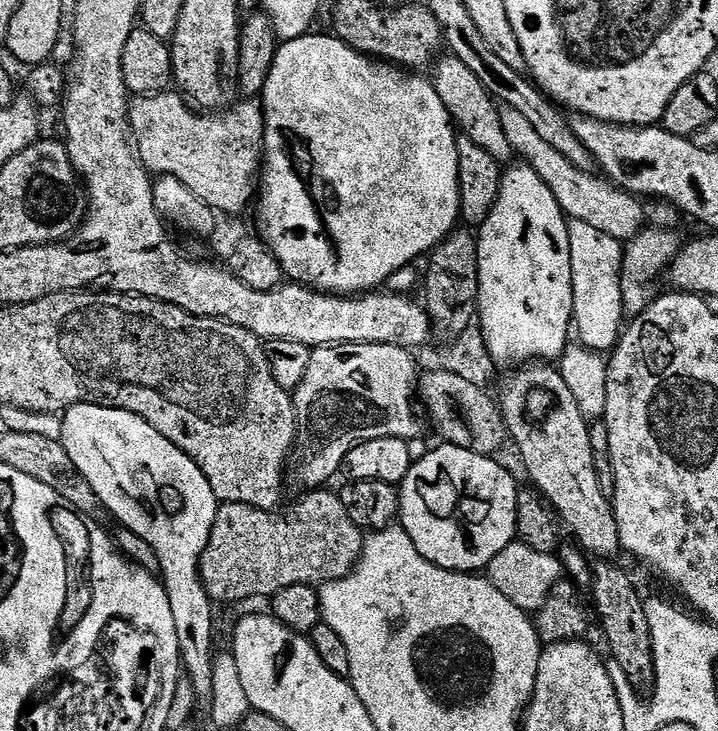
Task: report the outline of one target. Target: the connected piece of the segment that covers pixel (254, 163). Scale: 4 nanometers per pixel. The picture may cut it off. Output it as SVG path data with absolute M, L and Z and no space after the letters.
M165 90L150 96L139 97L134 104L134 144L138 149L140 161L144 163L144 167L148 169L149 173L155 174L157 177L173 176L174 178L178 178L198 199L204 201L204 203L212 207L217 213L223 214L223 212L225 212L228 216L236 216L239 212L246 211L248 203L250 203L251 200L253 203L254 197L258 192L258 173L262 168L262 145L266 140L266 113L259 103L244 103L248 104L240 102L231 110L220 110L215 114L205 114L203 111L193 107L193 105L176 90Z

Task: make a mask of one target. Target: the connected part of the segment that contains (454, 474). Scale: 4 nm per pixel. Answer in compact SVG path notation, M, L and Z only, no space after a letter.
M447 442L441 443L441 448L436 448L433 452L428 452L424 457L417 459L413 463L412 469L408 472L408 477L404 479L404 483L399 485L400 493L400 515L399 523L406 530L406 534L410 534L410 538L414 542L414 546L418 550L418 554L422 554L422 558L426 558L430 562L434 562L439 568L445 568L451 572L467 572L469 574L479 573L481 570L487 569L490 562L494 562L497 554L502 554L502 550L506 550L506 546L510 546L517 539L516 535L516 501L518 499L518 487L516 488L516 480L499 464L499 459L483 456L472 451L471 448L459 448L457 444Z

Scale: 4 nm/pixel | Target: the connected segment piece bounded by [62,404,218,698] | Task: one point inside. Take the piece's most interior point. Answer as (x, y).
(150, 484)

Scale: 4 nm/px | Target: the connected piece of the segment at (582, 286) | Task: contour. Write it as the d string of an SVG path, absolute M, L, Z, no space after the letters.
M568 220L568 233L572 247L572 314L575 339L577 336L586 347L593 348L596 352L611 353L622 335L622 323L620 324L618 296L614 291L614 272L604 264L616 266L621 263L621 241L610 238L610 234L602 234L602 230L594 230L594 226L586 226L586 222L577 220Z

